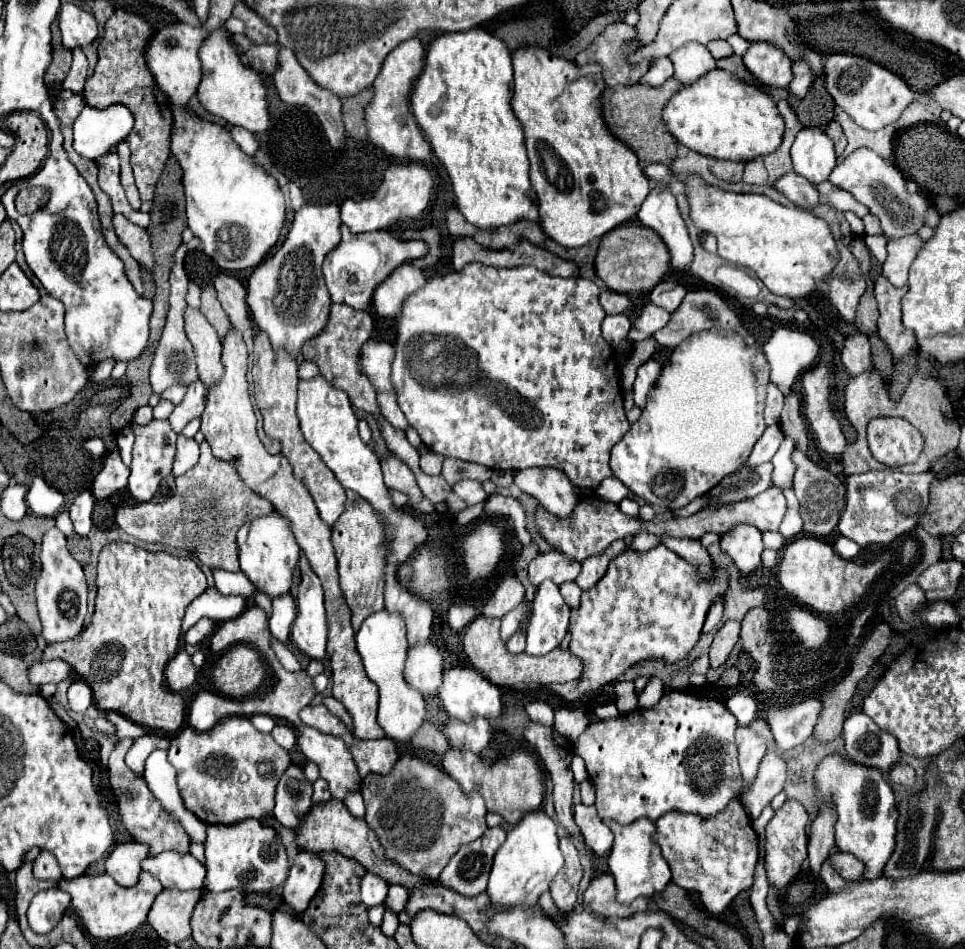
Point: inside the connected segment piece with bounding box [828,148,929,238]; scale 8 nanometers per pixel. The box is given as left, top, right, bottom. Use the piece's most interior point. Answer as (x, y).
(876, 183)

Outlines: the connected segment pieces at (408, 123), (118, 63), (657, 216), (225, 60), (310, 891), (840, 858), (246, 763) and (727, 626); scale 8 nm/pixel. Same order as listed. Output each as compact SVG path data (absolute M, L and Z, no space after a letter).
M409 38L401 42L383 62L383 68L379 76L373 82L375 96L371 104L367 106L367 128L371 142L379 146L385 154L389 154L397 162L429 162L431 160L431 146L425 140L421 128L415 122L415 116L411 112L411 92L421 76L425 66L425 46L419 38Z
M115 10L115 14L105 22L103 38L97 46L97 66L93 76L87 80L83 96L91 106L109 106L109 102L125 102L133 112L135 126L133 134L129 134L127 142L131 146L131 162L135 172L135 184L139 188L141 200L153 200L155 182L165 168L169 158L169 134L171 134L171 102L159 90L155 78L145 66L143 48L151 36L149 24L137 14Z
M651 188L649 198L641 206L639 222L657 232L657 236L665 242L671 256L671 270L683 272L689 268L693 262L693 246L671 190Z
M225 22L213 28L199 48L201 60L201 84L197 90L199 102L213 112L215 116L227 120L229 124L247 128L253 134L261 134L269 128L269 106L267 106L267 90L265 84L253 68L241 62L241 54L237 44L233 42L233 34L225 28Z
M299 852L289 878L283 884L283 902L293 910L295 916L299 916L309 902L313 900L315 892L319 890L323 878L323 862L319 860L319 854L315 852Z
M835 852L833 856L829 856L833 868L843 876L843 878L853 878L853 880L861 880L861 862L857 862L857 858L853 858L853 854L849 852Z
M245 716L223 718L207 732L185 728L171 738L167 754L177 770L177 786L185 806L205 824L269 818L275 806L275 786L291 764L289 754L273 742L271 734L257 732Z
M725 622L717 634L715 640L711 644L711 652L709 652L709 660L711 660L711 668L719 668L725 664L729 652L733 650L733 646L739 640L739 622Z

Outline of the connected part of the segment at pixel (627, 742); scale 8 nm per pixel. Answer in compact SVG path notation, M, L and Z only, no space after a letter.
M667 692L657 706L649 708L649 710L633 710L629 714L623 714L619 716L617 720L611 720L611 722L593 722L587 726L587 730L579 736L579 740L573 744L573 752L579 754L583 760L585 760L585 766L587 766L587 772L589 772L589 782L595 786L595 806L597 806L597 812L599 816L605 820L605 818L611 818L619 824L631 824L635 822L637 818L641 816L647 816L649 820L657 820L661 818L663 814L667 812L685 812L685 814L695 814L699 818L715 818L717 814L725 812L725 808L729 806L731 800L739 798L741 792L743 792L743 776L739 772L739 764L737 764L737 748L735 748L735 740L733 740L733 734L735 734L735 728L737 728L737 720L735 716L717 700L709 700L709 698L699 698L699 696L693 696L689 692Z

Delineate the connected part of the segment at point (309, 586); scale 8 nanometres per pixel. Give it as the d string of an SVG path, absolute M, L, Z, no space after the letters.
M303 554L299 560L299 568L301 568L301 584L295 598L297 618L291 626L291 640L309 658L323 660L327 644L323 588Z

